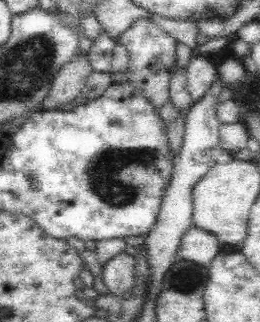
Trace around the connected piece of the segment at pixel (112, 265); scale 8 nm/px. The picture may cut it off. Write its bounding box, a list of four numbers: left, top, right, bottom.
[100,253,136,299]

